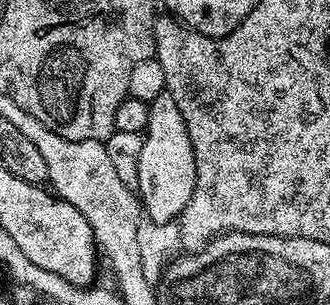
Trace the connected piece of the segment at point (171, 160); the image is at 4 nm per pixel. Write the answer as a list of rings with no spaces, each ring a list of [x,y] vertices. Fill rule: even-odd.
[[[163,93],[150,103],[150,115],[139,158],[139,182],[136,193],[142,209],[151,223],[172,222],[192,200],[196,188],[196,164],[192,152],[192,140],[186,131],[184,116],[176,108],[176,100]]]

